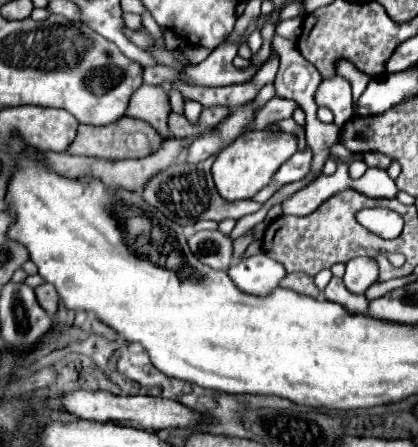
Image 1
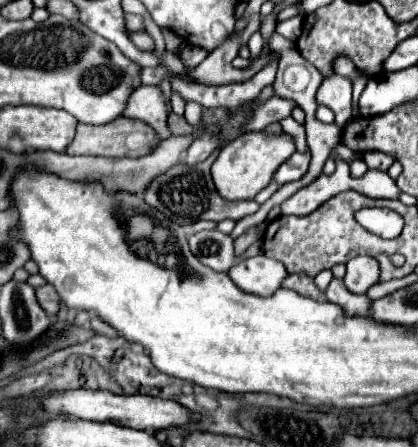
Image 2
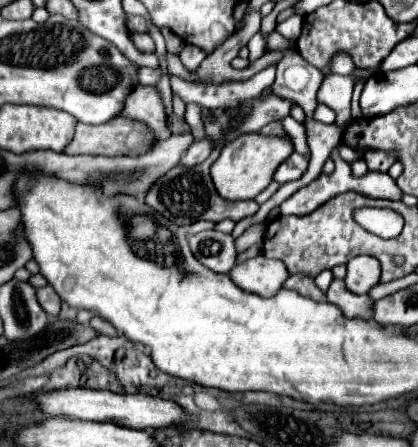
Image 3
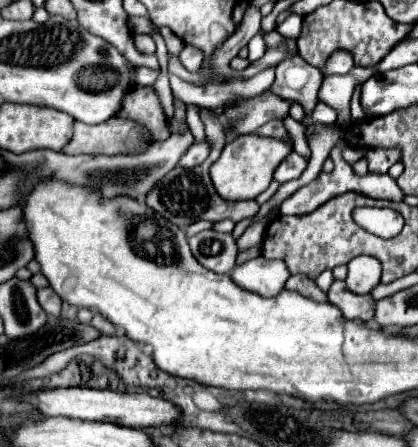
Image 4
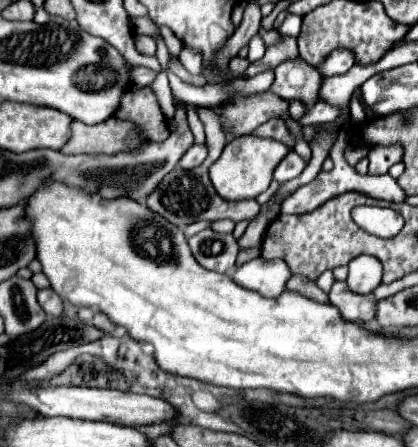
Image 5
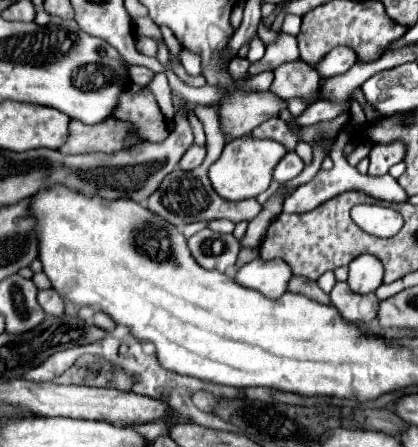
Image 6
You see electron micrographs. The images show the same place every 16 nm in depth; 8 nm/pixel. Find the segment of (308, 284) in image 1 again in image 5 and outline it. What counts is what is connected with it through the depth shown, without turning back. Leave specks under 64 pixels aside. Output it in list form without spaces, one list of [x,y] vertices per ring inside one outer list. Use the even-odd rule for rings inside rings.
[[[292,276],[292,278],[288,280],[286,288],[292,290],[292,292],[302,294],[302,296],[306,296],[306,298],[312,298],[312,300],[316,300],[316,302],[328,302],[328,294],[322,292],[322,290],[316,286],[316,282],[310,280],[310,278]]]

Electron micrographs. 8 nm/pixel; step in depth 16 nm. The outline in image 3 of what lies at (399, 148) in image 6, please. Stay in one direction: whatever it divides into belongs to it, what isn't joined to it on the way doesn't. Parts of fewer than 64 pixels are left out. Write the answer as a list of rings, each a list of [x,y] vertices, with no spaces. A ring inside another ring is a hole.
[[[366,152],[366,164],[370,170],[388,172],[388,168],[396,162],[396,154],[390,152]]]

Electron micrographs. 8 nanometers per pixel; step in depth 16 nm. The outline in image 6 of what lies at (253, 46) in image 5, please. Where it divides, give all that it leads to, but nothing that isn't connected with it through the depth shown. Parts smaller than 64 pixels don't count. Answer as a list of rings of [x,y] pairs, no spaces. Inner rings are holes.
[[[254,36],[254,38],[250,40],[248,60],[250,60],[250,62],[258,62],[258,60],[264,56],[264,50],[266,50],[266,46],[264,46],[264,42],[260,40],[260,36]]]

